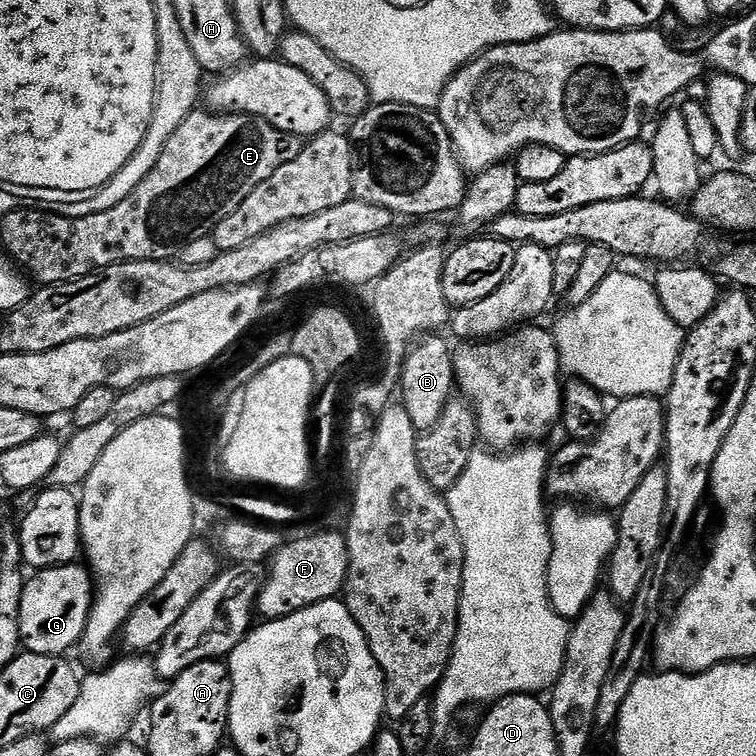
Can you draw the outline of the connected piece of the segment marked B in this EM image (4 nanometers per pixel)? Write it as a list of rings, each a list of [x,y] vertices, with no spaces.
[[[428,334],[409,347],[408,357],[404,360],[398,381],[398,393],[406,414],[414,422],[417,433],[429,432],[442,418],[448,401],[453,399],[456,388],[456,357],[453,345],[443,340],[443,335]]]

